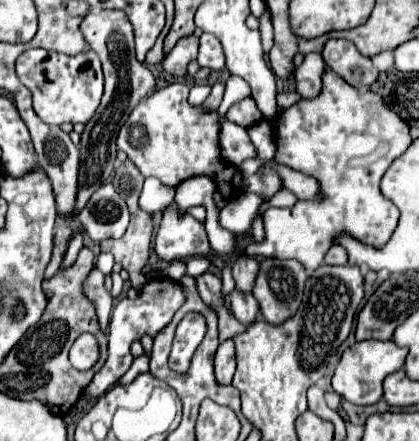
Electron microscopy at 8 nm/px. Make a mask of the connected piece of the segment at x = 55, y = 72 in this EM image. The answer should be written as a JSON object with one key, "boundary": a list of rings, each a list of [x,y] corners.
{"boundary":[[[28,48],[16,60],[16,74],[20,82],[32,92],[32,108],[46,124],[86,124],[94,116],[102,98],[102,66],[96,52],[92,50],[68,56],[44,48]]]}

